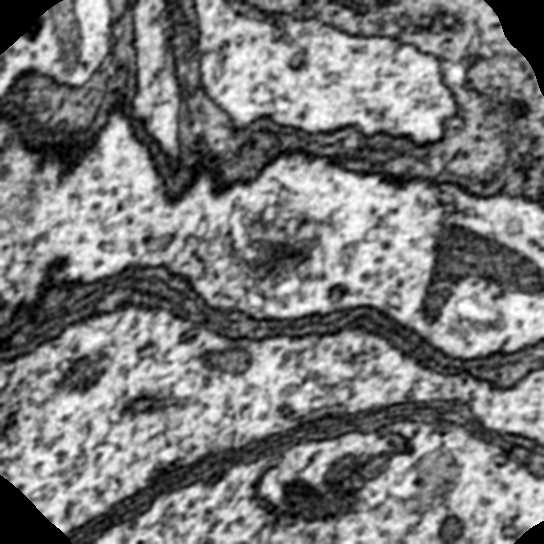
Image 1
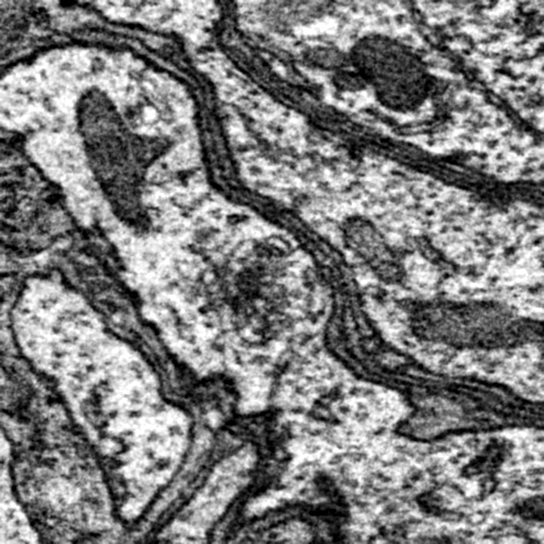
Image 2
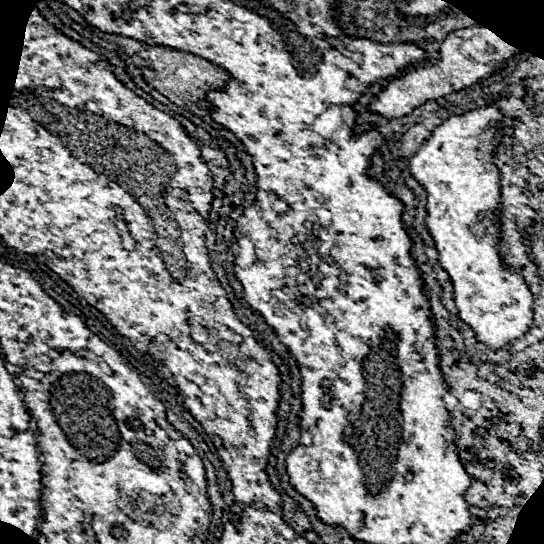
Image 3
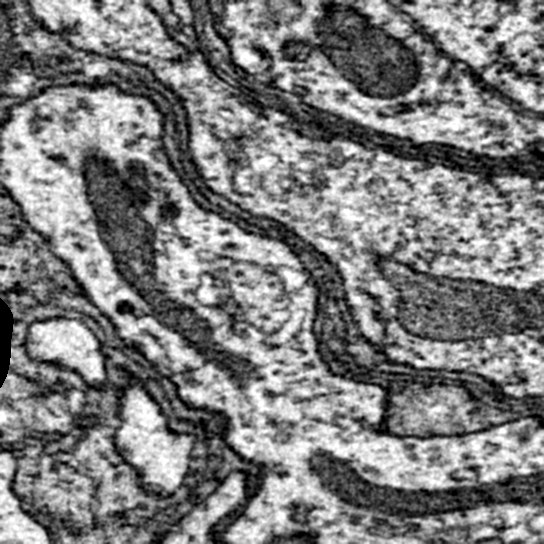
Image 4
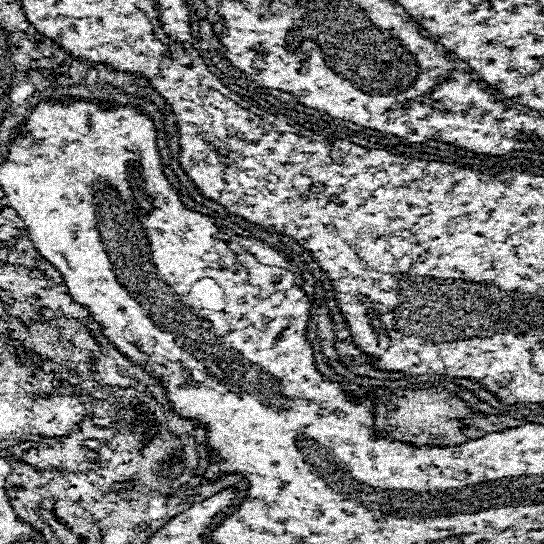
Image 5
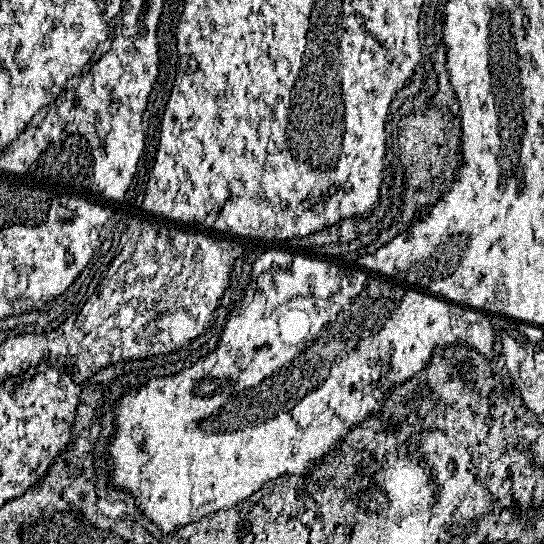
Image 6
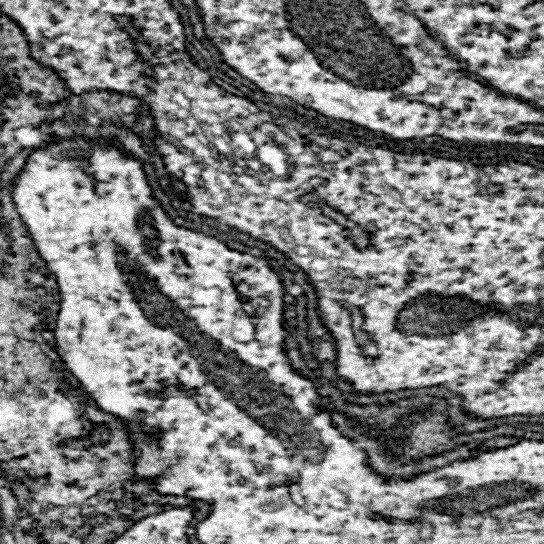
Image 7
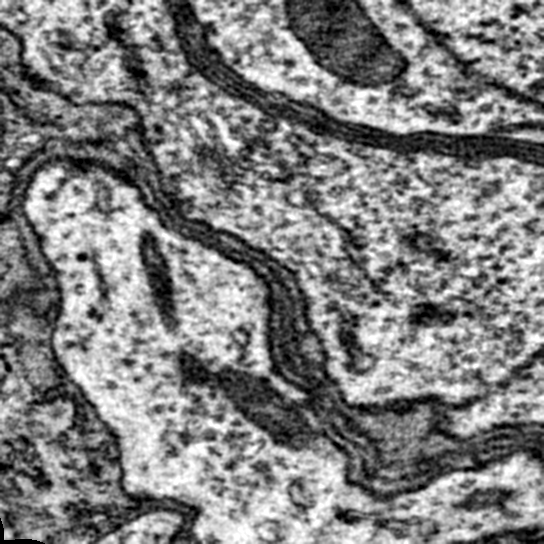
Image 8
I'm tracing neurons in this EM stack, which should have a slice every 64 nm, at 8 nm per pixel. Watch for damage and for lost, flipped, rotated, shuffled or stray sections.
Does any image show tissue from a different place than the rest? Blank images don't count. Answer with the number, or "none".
none

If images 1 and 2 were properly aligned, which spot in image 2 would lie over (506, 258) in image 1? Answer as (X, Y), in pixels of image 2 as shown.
(91, 122)

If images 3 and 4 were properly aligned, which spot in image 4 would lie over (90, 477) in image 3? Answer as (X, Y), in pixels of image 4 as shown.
(342, 7)

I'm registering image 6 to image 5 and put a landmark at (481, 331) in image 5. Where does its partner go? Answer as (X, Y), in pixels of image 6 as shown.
(338, 78)

